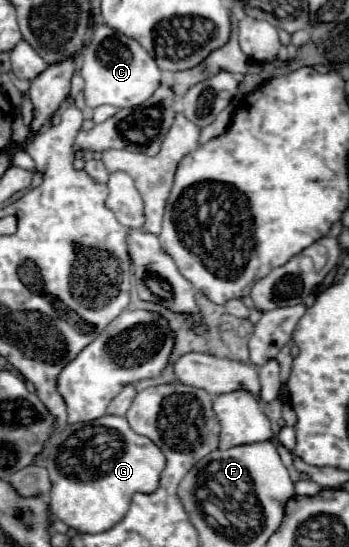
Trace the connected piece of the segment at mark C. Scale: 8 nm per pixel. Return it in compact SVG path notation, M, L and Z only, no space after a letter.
M107 25L95 27L89 47L81 53L81 75L85 79L85 103L93 109L99 105L113 105L117 109L137 107L149 99L161 83L161 69L141 43Z

